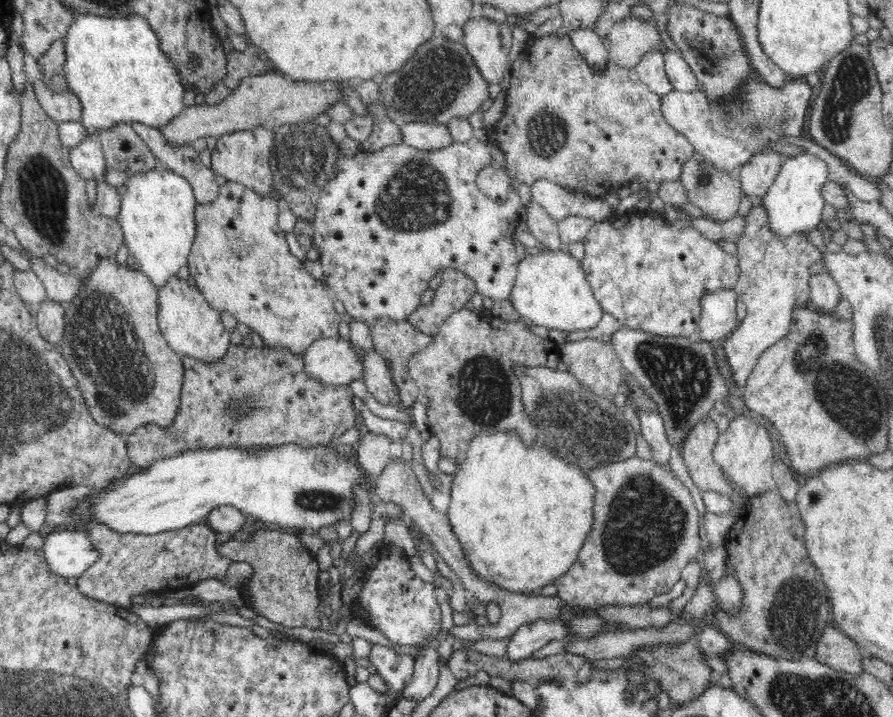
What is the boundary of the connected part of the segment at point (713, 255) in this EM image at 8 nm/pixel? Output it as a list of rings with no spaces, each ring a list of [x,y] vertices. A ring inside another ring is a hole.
[[[634,211],[629,216],[624,216],[624,218],[596,222],[582,241],[584,245],[584,258],[582,258],[580,262],[584,273],[586,273],[586,279],[588,279],[588,285],[590,285],[592,293],[594,293],[594,297],[596,297],[596,300],[600,303],[600,307],[604,309],[604,312],[609,312],[616,320],[623,323],[624,326],[635,331],[649,332],[650,334],[658,336],[688,337],[692,332],[696,332],[696,328],[698,328],[701,314],[700,300],[702,300],[703,296],[713,293],[714,291],[734,289],[739,279],[739,260],[736,255],[725,252],[716,241],[704,237],[704,235],[702,235],[700,231],[696,231],[696,227],[692,227],[688,221],[680,217],[672,222],[666,221],[661,212],[644,216]]]

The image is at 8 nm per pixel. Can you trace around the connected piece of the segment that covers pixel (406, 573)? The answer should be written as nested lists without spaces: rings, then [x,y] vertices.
[[[383,544],[375,568],[365,570],[362,583],[364,586],[351,607],[352,618],[380,630],[390,642],[400,646],[416,645],[439,632],[442,622],[438,593],[432,584],[416,577],[409,560],[394,553],[387,544]]]

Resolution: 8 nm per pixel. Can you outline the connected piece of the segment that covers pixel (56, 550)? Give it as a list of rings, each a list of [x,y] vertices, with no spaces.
[[[86,531],[44,532],[43,550],[50,571],[67,579],[78,578],[100,556]]]

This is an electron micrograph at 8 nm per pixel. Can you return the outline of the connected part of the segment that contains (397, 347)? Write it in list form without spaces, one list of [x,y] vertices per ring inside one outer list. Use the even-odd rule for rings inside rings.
[[[383,316],[373,322],[371,326],[371,337],[375,352],[392,365],[392,377],[396,386],[398,386],[400,403],[407,410],[410,410],[420,390],[412,377],[410,377],[408,362],[414,354],[420,354],[422,350],[430,346],[430,344],[434,342],[434,336],[420,332],[416,327],[412,326],[407,319],[394,321],[394,319],[389,316]]]

